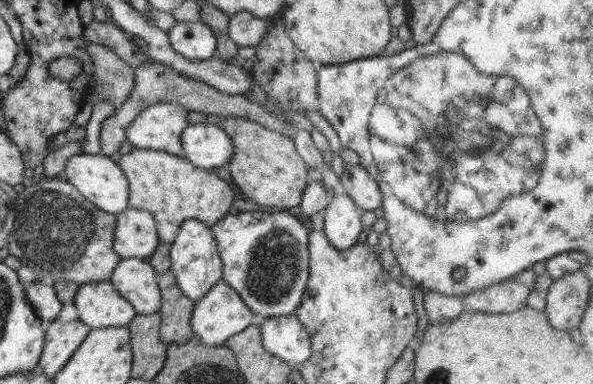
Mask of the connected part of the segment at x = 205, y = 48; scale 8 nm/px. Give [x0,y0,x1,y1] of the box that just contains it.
[167,21,216,60]

